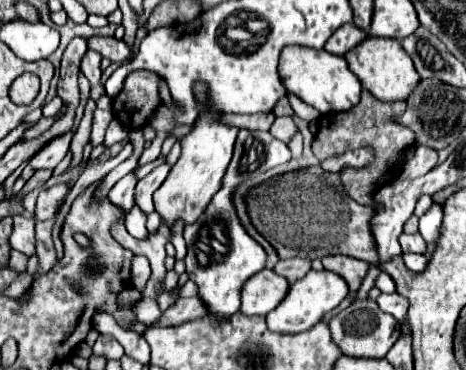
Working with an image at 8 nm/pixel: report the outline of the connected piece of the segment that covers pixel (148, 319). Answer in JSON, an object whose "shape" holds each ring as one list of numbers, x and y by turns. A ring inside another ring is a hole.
{"shape":[[141,298,134,306,134,313,138,322,146,326,155,323,162,315,157,302,149,298]]}

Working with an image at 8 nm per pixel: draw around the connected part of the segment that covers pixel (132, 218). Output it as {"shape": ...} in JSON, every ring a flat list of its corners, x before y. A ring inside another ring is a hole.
{"shape":[[138,204,132,206,130,214,126,214,126,230,134,236,134,238,146,238,148,230,146,230,146,214,138,208]]}

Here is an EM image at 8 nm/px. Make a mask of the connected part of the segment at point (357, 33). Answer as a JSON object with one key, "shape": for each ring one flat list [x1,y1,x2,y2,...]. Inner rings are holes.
{"shape":[[344,24,342,28,338,28,338,32,334,32,330,36,330,40,326,42,324,50,328,50,330,54,336,54,336,56,344,56,348,50,352,50,354,46,358,46,362,40,366,40,366,32,360,30,358,26,354,24]]}

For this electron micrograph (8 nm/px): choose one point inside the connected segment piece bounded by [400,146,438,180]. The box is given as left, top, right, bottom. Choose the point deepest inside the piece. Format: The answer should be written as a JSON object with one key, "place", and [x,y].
{"place":[424,159]}

